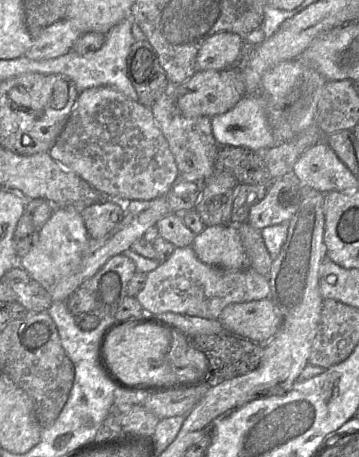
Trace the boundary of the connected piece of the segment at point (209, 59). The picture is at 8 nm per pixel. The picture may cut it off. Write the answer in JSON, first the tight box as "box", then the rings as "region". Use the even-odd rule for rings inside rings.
{"box":[197,32,244,71],"region":[[[219,32],[212,35],[197,53],[197,71],[229,68],[239,55],[244,42],[244,38],[235,33]]]}

